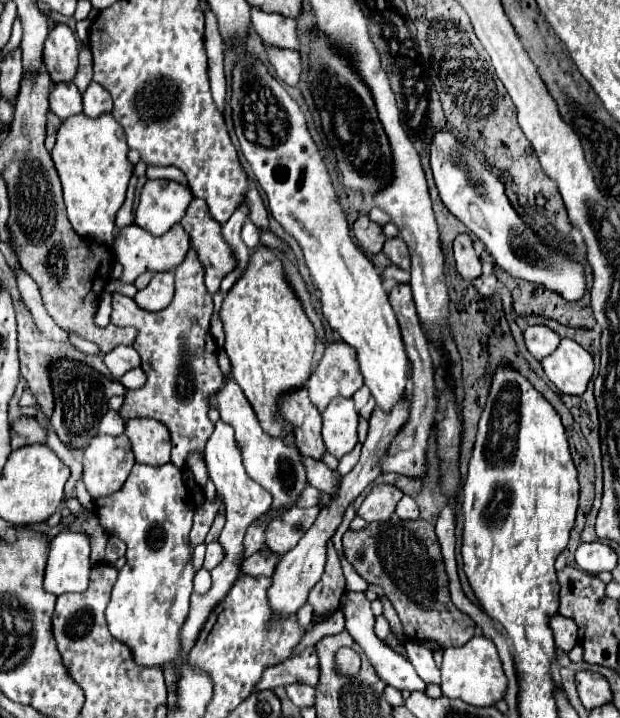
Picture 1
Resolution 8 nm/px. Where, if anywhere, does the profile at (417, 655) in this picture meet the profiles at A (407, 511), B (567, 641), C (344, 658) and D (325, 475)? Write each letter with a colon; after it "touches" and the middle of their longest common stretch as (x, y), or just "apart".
A: apart
B: apart
C: apart
D: apart

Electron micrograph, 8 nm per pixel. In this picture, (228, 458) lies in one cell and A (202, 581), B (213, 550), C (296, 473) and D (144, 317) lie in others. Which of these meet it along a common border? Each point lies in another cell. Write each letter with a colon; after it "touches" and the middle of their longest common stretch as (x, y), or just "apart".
A: touches (210, 586)
B: touches (223, 555)
C: touches (243, 465)
D: touches (207, 439)

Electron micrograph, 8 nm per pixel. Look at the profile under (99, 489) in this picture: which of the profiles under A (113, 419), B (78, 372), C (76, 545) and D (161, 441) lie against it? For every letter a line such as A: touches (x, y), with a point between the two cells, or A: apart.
A: touches (111, 434)
B: touches (88, 444)
C: apart
D: touches (131, 446)

